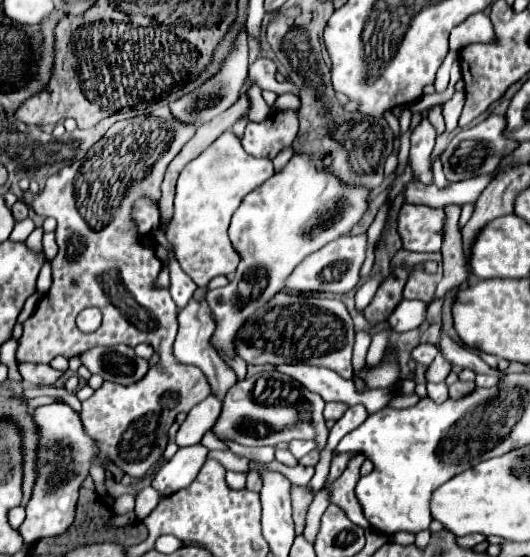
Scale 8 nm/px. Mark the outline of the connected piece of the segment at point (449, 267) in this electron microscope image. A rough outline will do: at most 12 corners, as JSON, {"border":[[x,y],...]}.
{"border":[[445,205],[443,279],[437,297],[467,275],[459,205]]}

